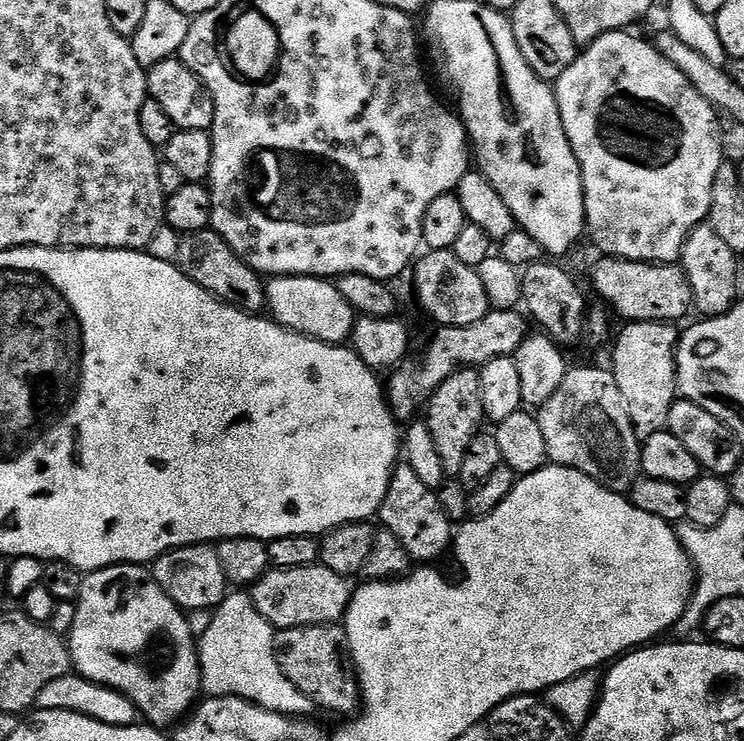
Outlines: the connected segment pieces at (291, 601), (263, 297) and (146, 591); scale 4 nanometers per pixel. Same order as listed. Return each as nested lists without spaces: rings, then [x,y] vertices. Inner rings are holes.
[[[317,562],[297,568],[273,567],[257,584],[251,585],[250,595],[258,614],[272,624],[273,629],[305,628],[315,624],[336,624],[343,621],[353,589],[345,577]]]
[[[211,230],[187,233],[181,239],[180,252],[176,256],[175,263],[184,275],[190,277],[198,286],[205,288],[211,296],[221,300],[223,304],[253,314],[265,311],[268,294],[261,273],[255,272],[218,233]]]
[[[115,564],[89,572],[74,608],[76,617],[72,620],[72,633],[66,636],[73,669],[95,684],[105,684],[107,688],[126,694],[126,698],[135,702],[137,713],[148,719],[145,721],[149,725],[175,725],[183,721],[202,692],[198,640],[195,635],[192,637],[189,617],[164,593],[162,586],[158,586],[151,571],[138,564]]]

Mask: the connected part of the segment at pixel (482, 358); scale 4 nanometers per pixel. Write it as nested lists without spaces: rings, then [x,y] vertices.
[[[489,310],[486,318],[482,318],[478,322],[474,322],[474,326],[447,326],[437,327],[436,333],[432,336],[432,341],[428,344],[428,349],[421,354],[420,360],[409,359],[407,362],[399,365],[391,373],[392,376],[386,380],[386,399],[388,407],[392,410],[392,415],[397,421],[408,422],[417,414],[416,411],[423,409],[428,403],[428,399],[434,394],[434,390],[438,390],[438,386],[442,384],[450,376],[452,372],[465,366],[482,366],[486,362],[490,362],[499,356],[512,356],[518,350],[518,346],[522,346],[525,336],[529,335],[529,321],[523,315],[519,316],[519,311],[495,311]]]

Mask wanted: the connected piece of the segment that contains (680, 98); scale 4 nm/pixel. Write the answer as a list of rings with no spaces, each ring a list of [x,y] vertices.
[[[621,30],[602,34],[591,44],[587,45],[577,55],[576,60],[554,81],[554,91],[558,110],[562,118],[562,126],[566,130],[566,138],[572,147],[572,153],[578,158],[578,166],[584,183],[584,219],[586,232],[592,235],[592,244],[600,254],[605,257],[618,259],[639,260],[648,264],[673,264],[679,261],[682,254],[682,246],[686,238],[700,224],[708,219],[710,202],[714,194],[714,178],[718,178],[718,166],[726,163],[724,156],[724,144],[720,141],[720,120],[716,107],[678,70],[674,62],[665,58],[655,43],[647,44],[636,36],[631,36],[631,31]]]

